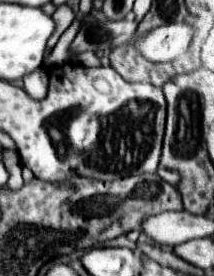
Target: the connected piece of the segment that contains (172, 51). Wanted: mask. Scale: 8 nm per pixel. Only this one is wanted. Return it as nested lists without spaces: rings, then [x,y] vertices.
[[[168,23],[168,25],[156,27],[146,37],[140,37],[136,45],[148,61],[172,61],[178,55],[186,53],[192,41],[192,35],[194,35],[194,29],[190,25]]]

